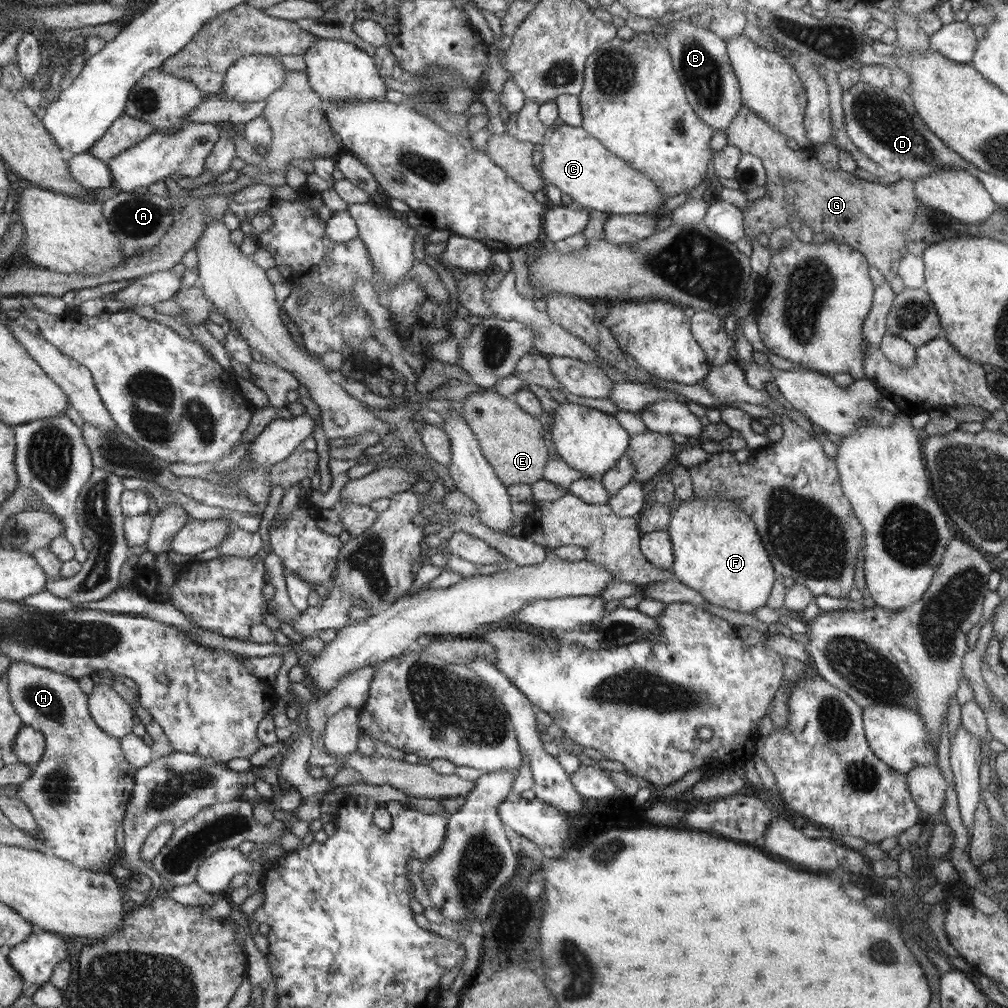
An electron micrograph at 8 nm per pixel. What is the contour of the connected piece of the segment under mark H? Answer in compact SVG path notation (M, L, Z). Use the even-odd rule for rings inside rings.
M14 661L7 675L13 703L18 709L21 723L41 732L45 738L45 753L37 763L31 765L30 776L19 784L16 797L20 803L26 805L30 813L33 813L34 821L38 822L38 827L42 831L42 840L47 845L51 855L60 857L62 860L68 860L70 864L76 865L78 868L86 868L92 871L101 870L108 865L108 860L116 854L116 832L120 828L120 822L124 818L124 808L128 807L128 800L131 799L133 787L136 784L137 768L126 760L124 750L121 748L121 741L117 737L110 736L93 718L90 718L91 712L88 710L89 698L80 690L80 686L78 686L78 682L74 677L70 678L70 676L66 676L66 673L54 672L53 669L42 668L41 665L26 661Z

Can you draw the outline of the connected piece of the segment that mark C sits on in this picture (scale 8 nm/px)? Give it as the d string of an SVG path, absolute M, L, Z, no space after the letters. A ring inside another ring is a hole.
M564 123L556 128L548 127L538 149L542 151L540 173L547 184L560 188L582 207L610 215L655 214L665 202L656 181L650 180L644 172L638 172L627 161L610 154L609 149L602 146L602 141L592 138L581 126L574 128Z

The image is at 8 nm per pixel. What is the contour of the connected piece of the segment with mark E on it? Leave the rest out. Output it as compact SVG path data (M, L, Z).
M496 391L470 394L463 404L466 424L478 439L484 458L496 472L502 484L532 485L543 480L544 467L548 463L548 450L542 438L542 423L538 417L525 412L512 397L504 397Z

